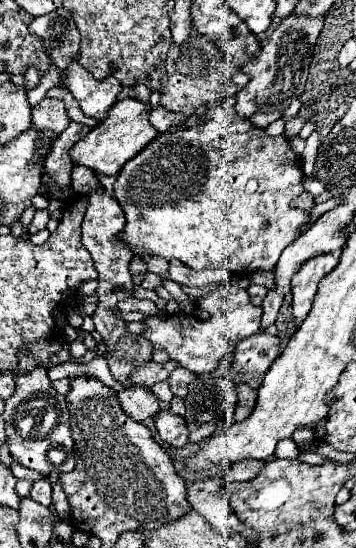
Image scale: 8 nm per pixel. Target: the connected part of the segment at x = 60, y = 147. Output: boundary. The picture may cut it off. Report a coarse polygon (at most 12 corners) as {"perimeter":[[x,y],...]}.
{"perimeter":[[72,121],[52,143],[44,175],[70,189],[74,165],[68,151],[90,127]]}

